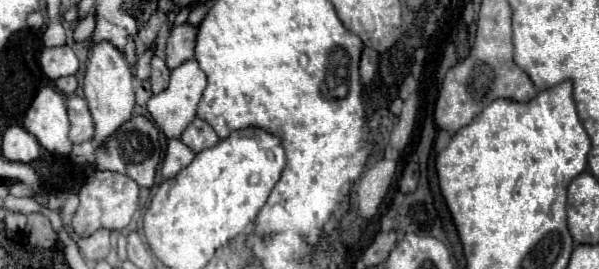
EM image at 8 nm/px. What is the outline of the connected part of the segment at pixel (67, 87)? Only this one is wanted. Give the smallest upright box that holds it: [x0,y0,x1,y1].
[54,75,78,95]

